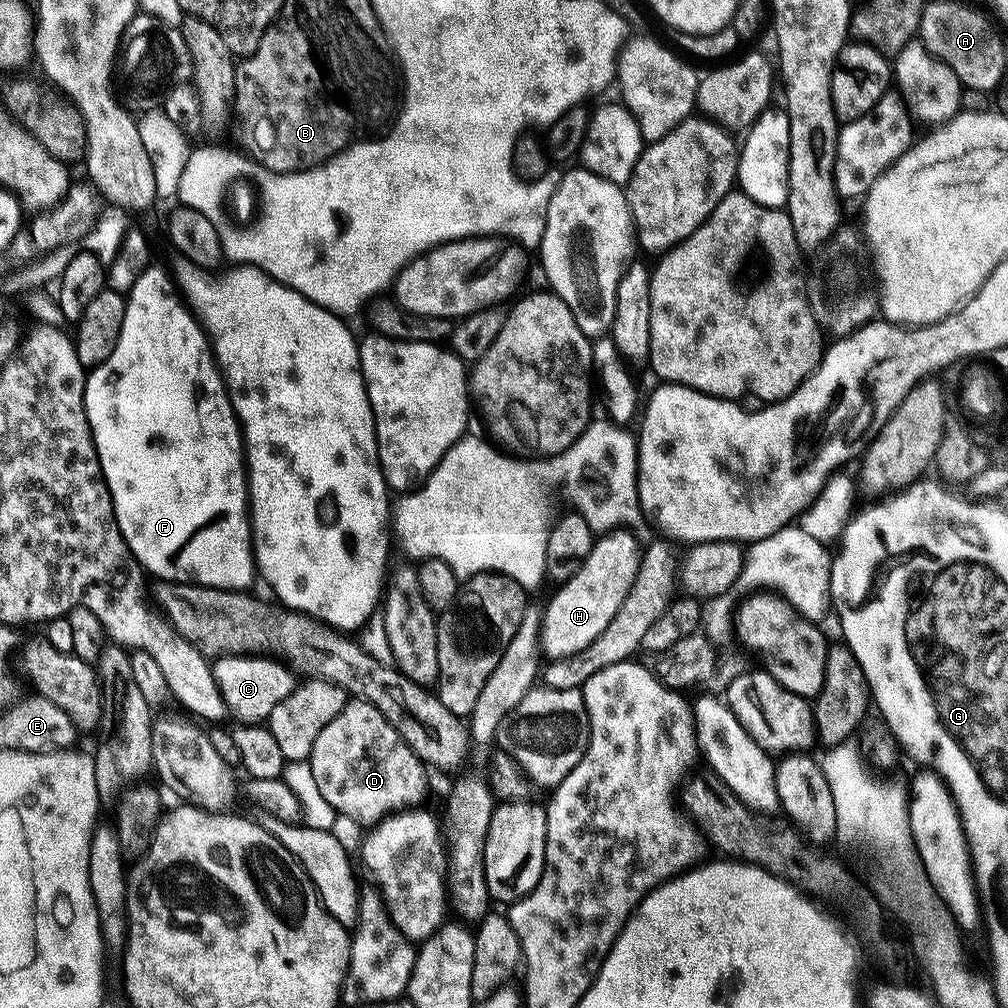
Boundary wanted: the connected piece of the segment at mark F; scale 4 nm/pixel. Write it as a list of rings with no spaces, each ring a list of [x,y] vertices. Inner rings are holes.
[[[155,262],[148,264],[126,293],[122,334],[118,334],[118,346],[114,346],[114,354],[110,354],[106,362],[87,373],[84,381],[84,409],[90,422],[92,441],[96,444],[96,457],[100,459],[100,469],[110,490],[116,521],[134,560],[136,556],[137,562],[156,580],[171,580],[174,584],[198,584],[201,588],[247,589],[247,584],[252,580],[252,572],[254,576],[254,553],[244,433],[232,408],[228,386],[224,382],[207,331],[194,315],[193,309],[182,299],[173,273],[159,268]]]

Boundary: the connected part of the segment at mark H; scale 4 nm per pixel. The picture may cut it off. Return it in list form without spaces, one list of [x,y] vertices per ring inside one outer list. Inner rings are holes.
[[[613,530],[603,533],[595,541],[584,560],[579,561],[572,576],[559,585],[548,608],[542,614],[542,652],[545,657],[572,656],[578,650],[590,646],[602,630],[618,614],[624,599],[636,581],[640,570],[642,544],[628,530]]]

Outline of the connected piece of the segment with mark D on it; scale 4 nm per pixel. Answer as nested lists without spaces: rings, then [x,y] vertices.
[[[349,699],[344,708],[318,734],[310,757],[319,793],[341,817],[349,816],[365,826],[372,826],[392,811],[414,804],[428,788],[425,769],[408,744],[382,718],[370,702]]]

